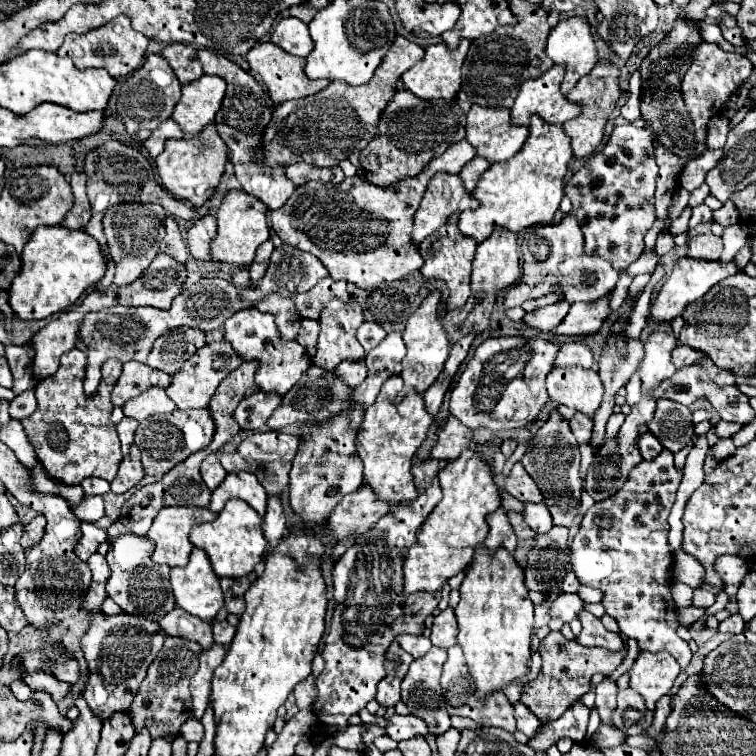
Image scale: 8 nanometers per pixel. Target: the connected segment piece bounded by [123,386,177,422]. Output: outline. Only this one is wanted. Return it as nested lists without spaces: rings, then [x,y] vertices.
[[[151,386],[149,390],[141,392],[139,396],[131,398],[125,402],[123,412],[125,416],[143,422],[147,416],[155,414],[155,412],[173,412],[177,406],[173,406],[173,402],[169,400],[169,396],[165,394],[163,388],[155,388]]]

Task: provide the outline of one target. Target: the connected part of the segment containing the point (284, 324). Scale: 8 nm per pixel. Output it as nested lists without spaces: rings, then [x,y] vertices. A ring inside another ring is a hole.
[[[269,296],[257,302],[255,306],[261,312],[273,312],[277,328],[281,330],[281,337],[285,340],[296,339],[301,325],[301,316],[291,298],[281,298],[281,296]]]

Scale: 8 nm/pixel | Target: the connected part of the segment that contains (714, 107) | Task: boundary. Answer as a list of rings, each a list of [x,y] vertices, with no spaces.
[[[701,42],[693,46],[691,50],[691,64],[681,80],[681,94],[689,112],[689,118],[693,122],[693,134],[695,134],[695,152],[703,152],[703,142],[707,138],[707,124],[713,116],[719,114],[733,94],[739,90],[739,86],[745,82],[745,78],[751,76],[753,64],[745,56],[737,52],[725,52],[719,44],[707,44]]]

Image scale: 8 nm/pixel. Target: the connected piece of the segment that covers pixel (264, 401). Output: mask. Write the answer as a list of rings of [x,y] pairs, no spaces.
[[[253,394],[247,396],[239,402],[239,406],[233,412],[235,422],[239,424],[241,430],[257,430],[261,428],[269,414],[281,404],[281,396],[279,394]]]

